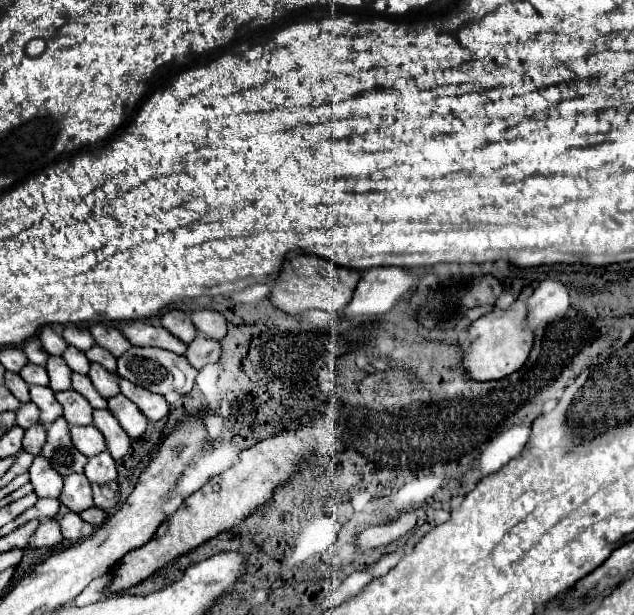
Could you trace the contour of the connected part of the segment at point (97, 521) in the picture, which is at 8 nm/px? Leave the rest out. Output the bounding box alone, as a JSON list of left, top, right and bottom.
[81,507,107,527]

